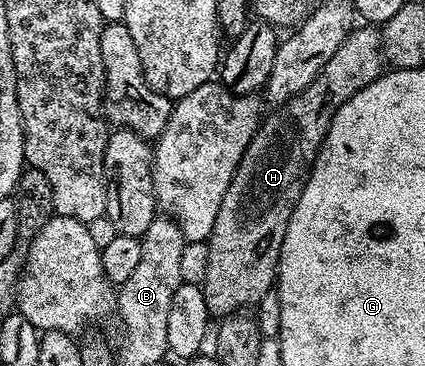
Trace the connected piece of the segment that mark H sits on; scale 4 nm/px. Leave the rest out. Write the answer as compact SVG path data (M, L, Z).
M370 25L355 26L344 41L344 45L340 45L340 49L332 53L332 61L324 65L316 81L312 81L312 85L308 85L304 93L281 104L275 110L278 111L275 115L265 116L258 132L252 137L248 149L244 149L240 165L228 185L228 193L224 193L224 201L220 201L220 213L216 213L216 225L212 225L212 233L206 240L208 273L204 273L204 281L200 286L211 316L232 315L239 309L256 305L266 293L275 290L278 258L286 226L296 209L296 201L300 201L300 193L304 193L306 179L310 176L312 165L328 133L328 125L336 109L340 109L340 105L344 105L348 97L364 89L364 85L376 81L382 74L384 74L384 56L381 34Z

